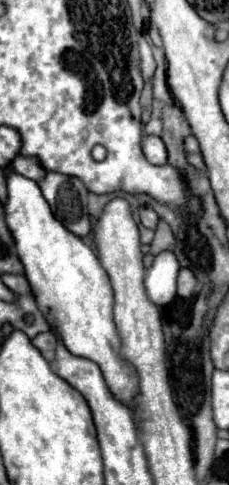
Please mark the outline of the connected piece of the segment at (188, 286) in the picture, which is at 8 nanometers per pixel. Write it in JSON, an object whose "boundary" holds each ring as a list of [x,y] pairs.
{"boundary":[[[182,268],[180,276],[178,276],[178,296],[180,298],[192,297],[197,290],[197,285],[198,282],[194,272],[188,270],[188,268]]]}

